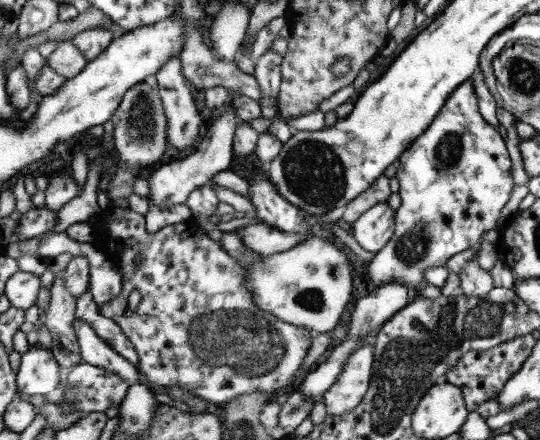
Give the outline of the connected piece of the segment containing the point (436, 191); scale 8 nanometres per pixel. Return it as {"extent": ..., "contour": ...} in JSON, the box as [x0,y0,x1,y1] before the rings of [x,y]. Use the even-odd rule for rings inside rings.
{"extent":[366,80,513,295],"contour":[[[471,80],[466,82],[466,86],[457,88],[454,90],[454,98],[446,102],[446,110],[442,110],[442,114],[438,114],[434,120],[434,126],[430,126],[430,130],[426,130],[418,142],[413,142],[398,160],[396,177],[403,203],[395,214],[396,231],[390,242],[377,252],[366,268],[370,280],[376,286],[396,281],[404,283],[413,291],[413,295],[418,294],[416,284],[422,282],[422,272],[426,268],[444,266],[454,254],[477,247],[484,232],[497,228],[496,219],[513,187],[504,138],[480,117]]]}

